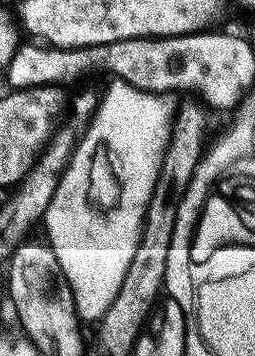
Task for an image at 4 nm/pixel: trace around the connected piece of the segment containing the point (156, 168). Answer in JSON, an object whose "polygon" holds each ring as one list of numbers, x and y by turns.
{"polygon":[[121,81,111,84,106,96,101,96,85,128,86,136,83,134,77,140,77,146,44,216,47,235,45,238,55,253,67,285,70,286,77,316,83,324,93,324,101,319,108,305,112,305,116,293,120,293,124,273,128,273,132,253,136,253,138,248,146,206,152,197,156,177,160,173,166,143,170,140,172,107,162,100,165,98,148,91,137,91,132,85]]}

